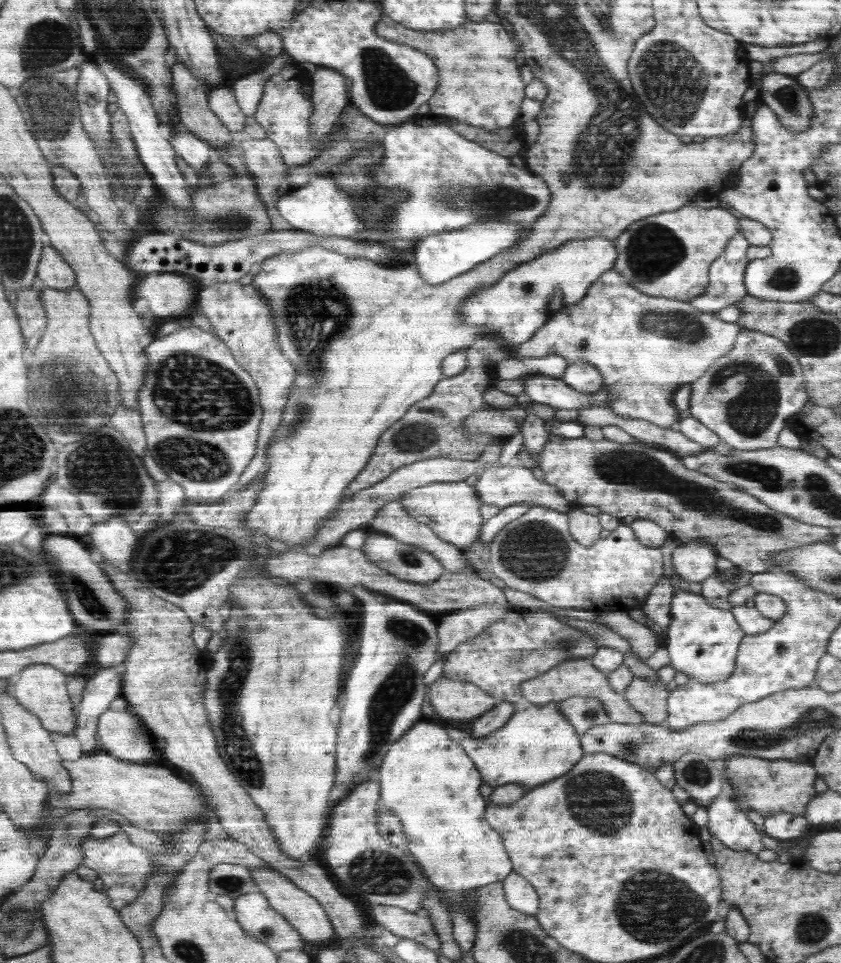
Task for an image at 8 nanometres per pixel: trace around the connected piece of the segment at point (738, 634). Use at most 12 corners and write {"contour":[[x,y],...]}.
{"contour":[[677,588],[664,646],[701,683],[733,674],[746,634],[728,609]]}

